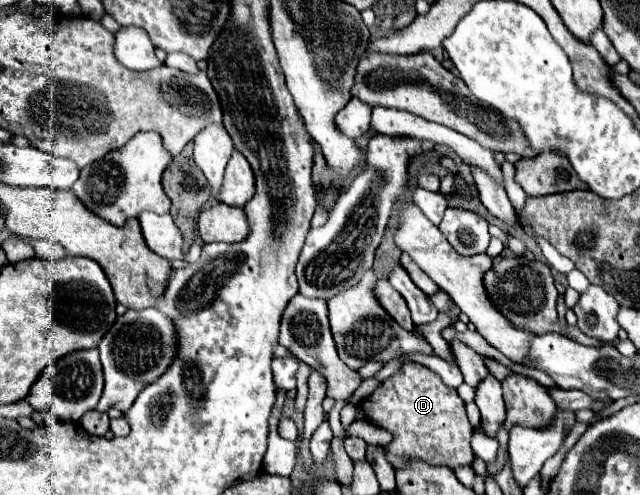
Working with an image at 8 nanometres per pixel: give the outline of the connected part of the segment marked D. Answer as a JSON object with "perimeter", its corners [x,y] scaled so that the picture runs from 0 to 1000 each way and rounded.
{"perimeter":[[[633,733],[623,754],[602,766],[592,786],[573,802],[564,830],[617,879],[614,895],[605,899],[605,927],[620,947],[636,927],[658,927],[670,939],[698,939],[705,947],[739,935],[736,875],[739,863],[727,834],[727,814],[708,782],[698,782],[683,754],[655,733]]]}

